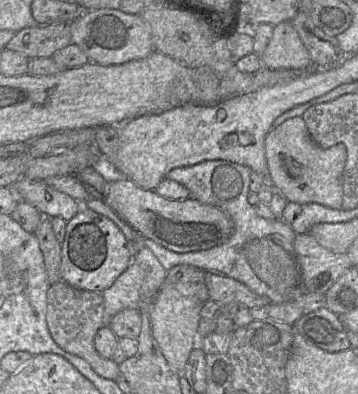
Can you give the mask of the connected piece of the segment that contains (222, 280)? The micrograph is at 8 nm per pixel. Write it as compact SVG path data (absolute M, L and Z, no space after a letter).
M213 270L206 271L205 283L209 299L225 306L239 302L251 309L268 307L271 304L268 297L259 295L244 283Z

